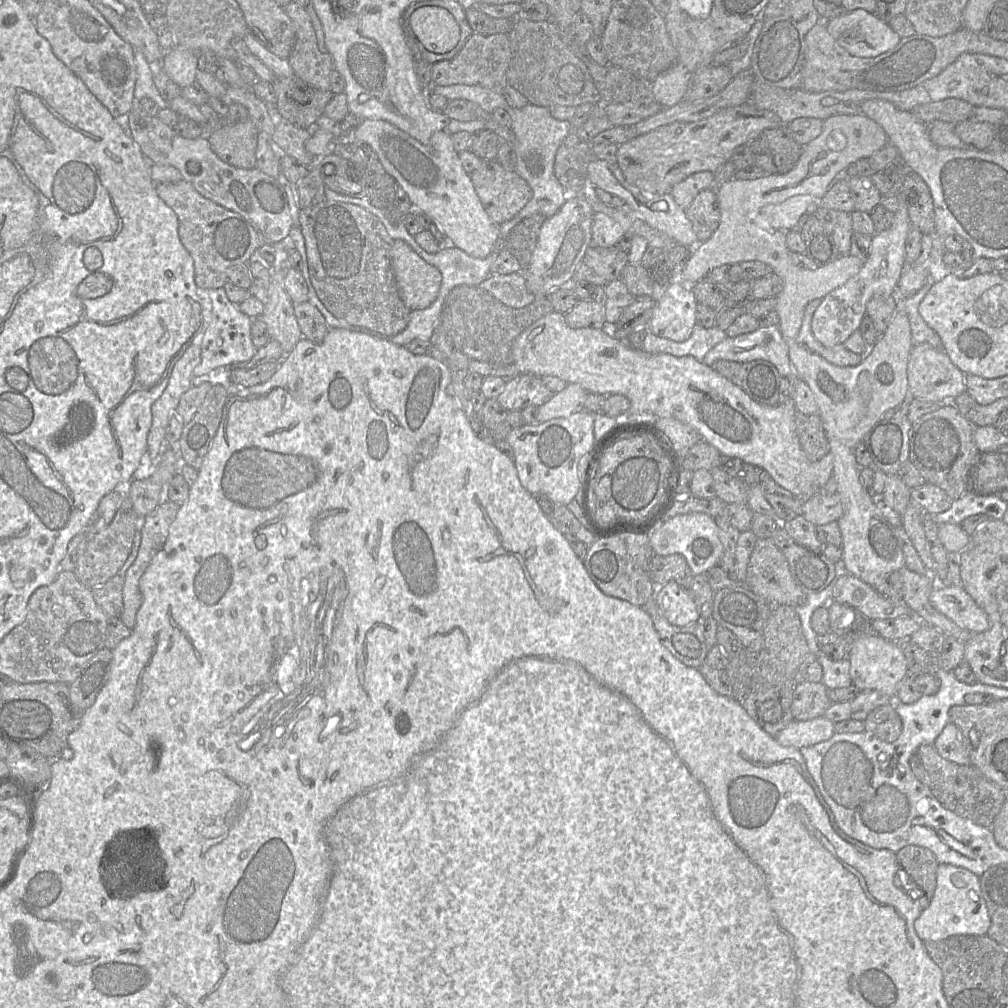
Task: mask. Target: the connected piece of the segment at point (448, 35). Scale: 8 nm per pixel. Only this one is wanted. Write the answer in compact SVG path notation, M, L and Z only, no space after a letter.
M422 6L409 19L413 42L420 42L428 51L443 54L451 51L460 39L460 27L445 8Z

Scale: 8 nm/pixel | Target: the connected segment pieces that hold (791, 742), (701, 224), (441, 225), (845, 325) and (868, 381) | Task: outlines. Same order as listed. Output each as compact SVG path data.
M823 716L806 721L794 720L775 739L782 746L798 749L813 746L835 734L834 724Z
M717 187L702 190L686 209L699 242L709 239L720 223Z
M363 119L356 130L345 137L335 137L326 130L314 127L305 142L305 150L314 157L323 157L327 152L332 152L336 143L368 144L385 171L407 193L415 210L426 215L453 247L475 258L485 258L498 251L499 226L487 214L447 131L434 132L430 142L422 144L385 120Z
M899 200L892 226L872 236L869 255L860 271L845 284L826 295L812 319L812 332L815 338L827 348L842 345L853 332L857 331L866 315L866 306L875 296L895 295L899 278L907 265L905 242L912 227L908 208L904 200Z
M901 306L857 366L836 366L797 342L788 344L789 358L797 371L796 379L803 380L813 392L828 440L836 438L854 449L862 437L883 419L883 414L899 407L909 392L907 366L914 343L907 313Z

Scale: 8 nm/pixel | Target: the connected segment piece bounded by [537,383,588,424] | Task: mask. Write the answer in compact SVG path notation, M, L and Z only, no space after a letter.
M568 383L566 387L554 395L543 405L539 406L537 422L543 423L553 418L568 417L582 404L588 392L577 383Z

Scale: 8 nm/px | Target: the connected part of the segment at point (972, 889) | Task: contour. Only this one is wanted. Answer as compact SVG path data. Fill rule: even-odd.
M939 864L936 889L930 905L922 910L914 922L917 936L923 942L934 942L952 935L986 935L989 927L990 916L981 892L979 876L962 867Z

